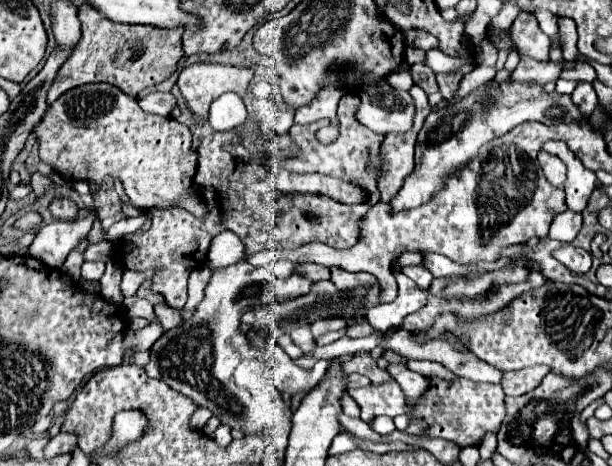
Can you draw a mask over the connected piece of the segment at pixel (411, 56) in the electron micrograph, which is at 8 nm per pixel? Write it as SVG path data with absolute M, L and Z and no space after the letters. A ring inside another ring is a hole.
M407 47L404 51L404 60L411 66L415 63L424 63L426 57L426 51L424 50L413 50L411 47Z

